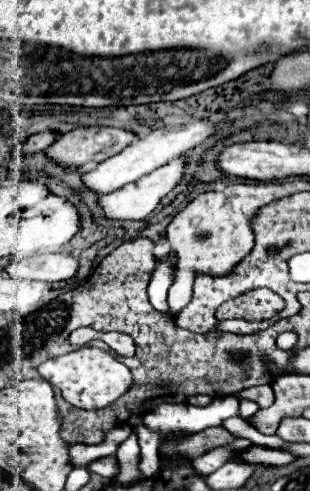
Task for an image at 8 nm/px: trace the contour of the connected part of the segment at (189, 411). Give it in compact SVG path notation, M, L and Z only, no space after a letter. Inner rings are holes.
M214 396L208 406L162 402L144 414L142 424L152 430L172 430L192 436L192 432L196 434L208 426L222 426L222 422L232 416L240 418L240 400L236 396Z

